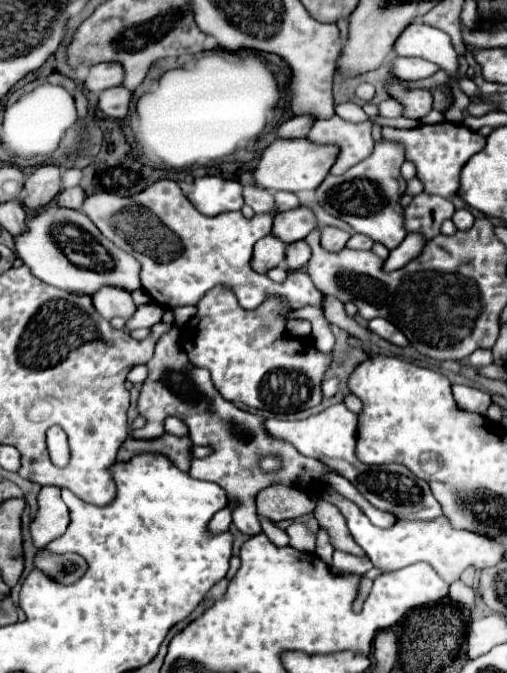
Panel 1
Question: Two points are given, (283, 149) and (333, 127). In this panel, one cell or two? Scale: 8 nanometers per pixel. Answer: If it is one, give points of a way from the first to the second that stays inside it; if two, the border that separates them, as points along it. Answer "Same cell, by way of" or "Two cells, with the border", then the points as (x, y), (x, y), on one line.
Two cells, with the border (306, 137), (313, 143), (338, 147), (338, 155), (329, 171), (329, 175)

